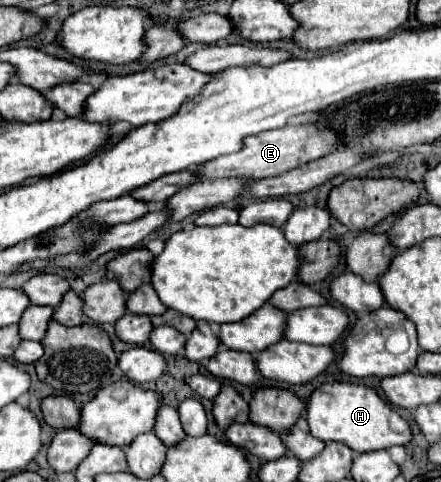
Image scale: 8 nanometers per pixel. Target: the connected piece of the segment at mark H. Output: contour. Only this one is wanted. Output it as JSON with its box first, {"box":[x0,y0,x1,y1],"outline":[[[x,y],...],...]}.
{"box":[307,383,411,453],"outline":[[[325,383],[313,391],[307,405],[307,421],[311,435],[327,441],[341,441],[357,453],[389,449],[393,445],[407,445],[411,441],[411,425],[397,411],[393,411],[375,389],[361,383]]]}

